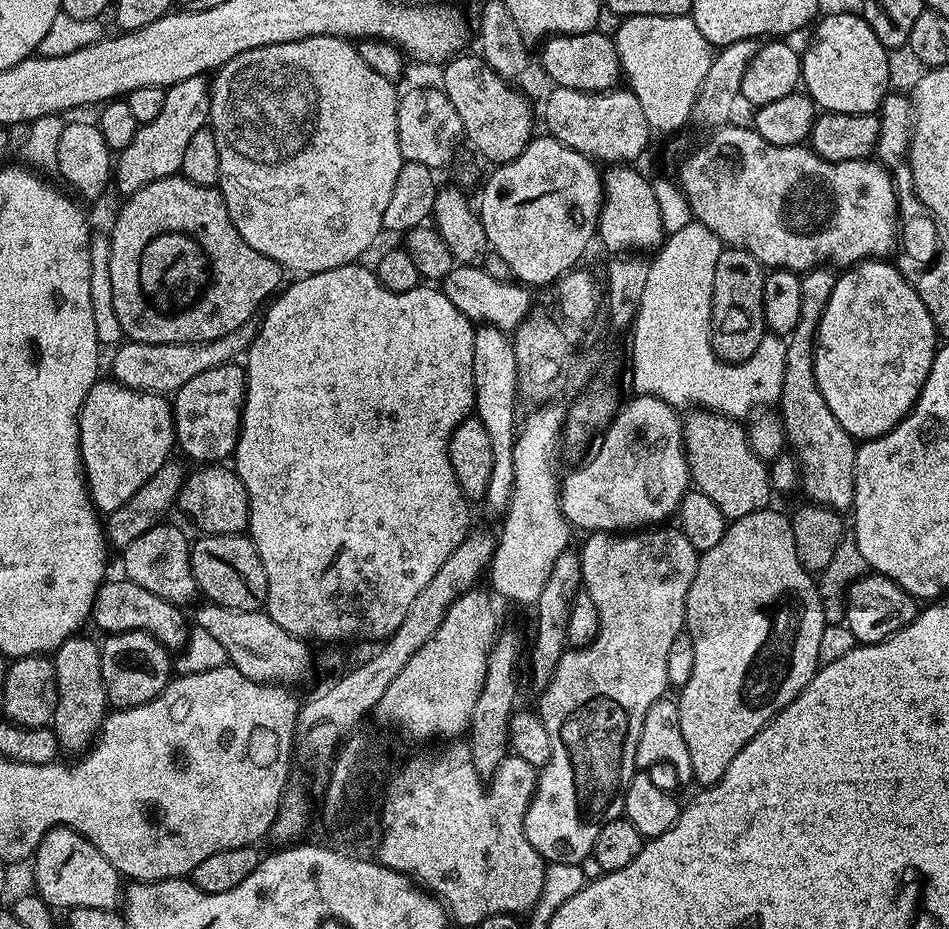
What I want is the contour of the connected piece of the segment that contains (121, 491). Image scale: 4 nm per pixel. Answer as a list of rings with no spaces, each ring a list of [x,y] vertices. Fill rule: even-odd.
[[[111,378],[97,379],[90,394],[86,394],[80,411],[80,463],[84,465],[84,480],[97,513],[107,514],[125,505],[170,460],[175,443],[172,405],[161,393],[139,392],[117,384]]]

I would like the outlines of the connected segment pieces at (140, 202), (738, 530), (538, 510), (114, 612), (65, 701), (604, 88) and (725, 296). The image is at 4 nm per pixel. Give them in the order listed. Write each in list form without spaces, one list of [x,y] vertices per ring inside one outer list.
[[[177,174],[150,182],[125,200],[128,201],[121,206],[112,224],[108,245],[114,314],[118,314],[118,322],[129,341],[201,344],[217,340],[249,323],[252,315],[256,311],[257,315],[265,301],[281,287],[280,264],[266,258],[266,254],[258,254],[258,250],[251,248],[242,234],[238,234],[219,187],[198,186]]]
[[[772,506],[758,509],[757,512],[746,514],[742,518],[731,521],[725,527],[722,538],[714,546],[703,549],[696,562],[694,582],[690,582],[690,590],[684,599],[684,627],[694,642],[694,671],[690,674],[690,682],[679,689],[678,692],[678,722],[682,726],[682,738],[686,742],[686,750],[690,750],[690,766],[692,767],[692,780],[700,786],[716,784],[726,774],[726,766],[734,762],[738,750],[754,738],[765,728],[770,721],[778,715],[814,678],[816,669],[821,662],[818,658],[818,646],[822,639],[822,630],[826,623],[824,618],[824,603],[820,598],[817,581],[813,573],[807,572],[798,562],[798,548],[794,546],[794,530],[791,519],[787,515],[775,512]]]
[[[548,404],[528,417],[523,417],[516,434],[514,446],[514,490],[508,503],[508,511],[503,513],[504,525],[500,528],[500,536],[496,540],[496,552],[492,555],[490,563],[490,576],[492,572],[491,591],[504,600],[513,600],[516,604],[535,605],[538,594],[542,594],[542,586],[546,586],[546,578],[550,578],[550,570],[554,570],[554,562],[563,552],[569,551],[568,532],[570,525],[565,520],[560,509],[560,494],[558,491],[558,472],[552,459],[558,452],[558,441],[562,436],[562,421],[566,415],[563,407]]]
[[[125,578],[105,579],[98,594],[94,598],[94,606],[90,617],[91,623],[101,628],[101,633],[114,632],[145,632],[156,639],[164,648],[169,650],[183,649],[188,641],[190,624],[184,621],[184,616],[177,605],[166,598],[150,593],[145,587],[135,585]]]
[[[84,634],[71,636],[54,653],[58,706],[54,710],[51,727],[56,733],[61,749],[65,753],[80,754],[95,741],[110,705],[102,682],[100,644],[87,640]]]
[[[600,30],[569,36],[549,36],[543,41],[542,47],[544,49],[538,52],[538,59],[553,85],[583,92],[607,92],[617,87],[621,79],[620,59],[613,37],[603,36]]]
[[[728,246],[718,254],[710,306],[710,342],[716,355],[724,360],[735,362],[750,358],[766,334],[762,310],[765,275],[765,269],[746,250]]]

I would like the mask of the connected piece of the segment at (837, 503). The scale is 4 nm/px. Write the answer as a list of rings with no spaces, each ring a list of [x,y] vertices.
[[[828,266],[809,268],[800,276],[800,285],[802,286],[800,317],[786,340],[786,370],[778,401],[778,409],[780,408],[778,416],[782,421],[787,447],[795,455],[800,470],[799,487],[802,492],[804,488],[805,494],[808,495],[805,497],[817,504],[825,504],[828,508],[845,510],[844,508],[851,509],[856,503],[856,450],[858,444],[851,434],[841,426],[838,418],[834,418],[834,414],[830,414],[830,406],[826,406],[826,398],[822,398],[822,390],[818,390],[813,364],[816,326],[826,308],[826,302],[830,300],[830,294],[836,285],[836,277],[837,273]]]

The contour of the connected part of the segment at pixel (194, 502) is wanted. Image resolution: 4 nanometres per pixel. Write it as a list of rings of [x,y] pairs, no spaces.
[[[217,462],[211,466],[197,468],[200,468],[197,472],[189,471],[184,477],[178,508],[181,508],[201,528],[199,530],[201,533],[209,536],[239,536],[247,533],[250,514],[248,495],[246,486],[242,486],[242,478],[238,478],[235,467]]]

